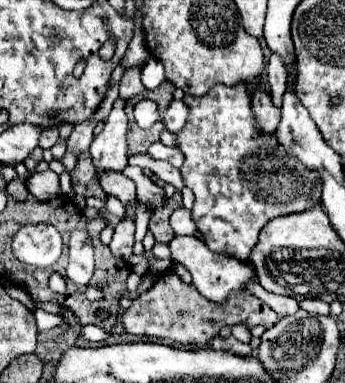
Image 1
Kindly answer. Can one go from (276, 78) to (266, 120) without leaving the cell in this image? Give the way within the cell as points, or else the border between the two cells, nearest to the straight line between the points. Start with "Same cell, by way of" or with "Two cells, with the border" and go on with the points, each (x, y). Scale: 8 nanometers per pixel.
Two cells, with the border (268, 91), (273, 106), (276, 106), (277, 108), (281, 109)

